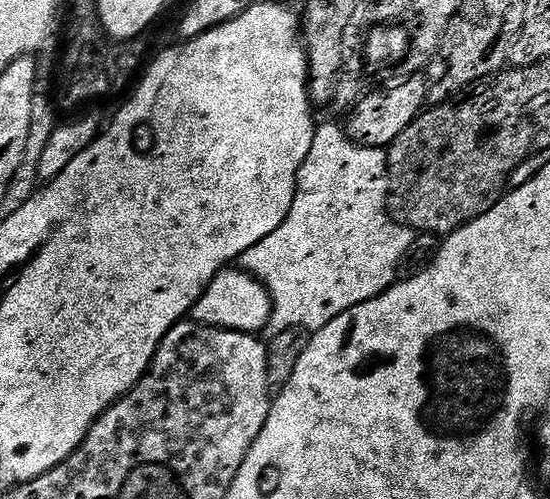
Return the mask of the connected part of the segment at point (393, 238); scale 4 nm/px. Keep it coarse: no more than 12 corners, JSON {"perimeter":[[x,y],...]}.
{"perimeter":[[320,124],[285,223],[237,262],[269,329],[386,293],[417,233],[387,154]]}

